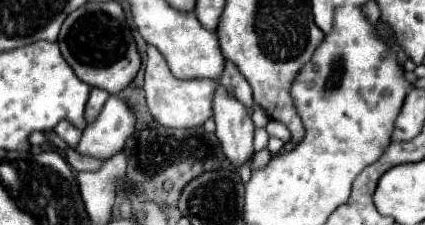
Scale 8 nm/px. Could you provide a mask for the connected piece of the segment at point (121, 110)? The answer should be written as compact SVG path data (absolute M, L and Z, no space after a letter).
M112 95L98 119L84 129L76 151L82 155L106 159L112 153L122 151L126 139L132 137L134 131L136 115L130 109L130 103L122 97Z

